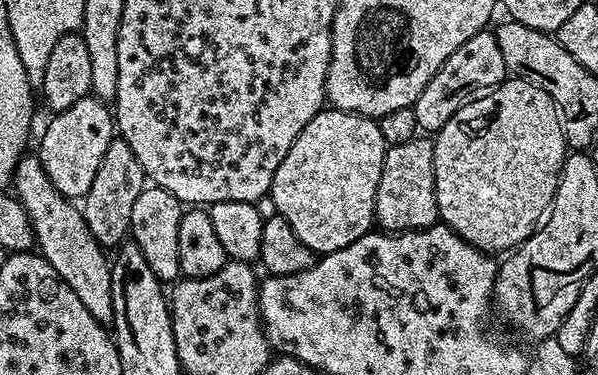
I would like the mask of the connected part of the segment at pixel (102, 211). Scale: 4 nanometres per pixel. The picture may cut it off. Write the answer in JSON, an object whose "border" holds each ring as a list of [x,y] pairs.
{"border":[[[114,139],[103,155],[94,183],[83,198],[87,227],[102,247],[116,247],[126,240],[131,223],[131,207],[135,207],[135,199],[139,199],[146,188],[147,178],[139,159],[135,157],[135,151],[131,151],[125,141]]]}

